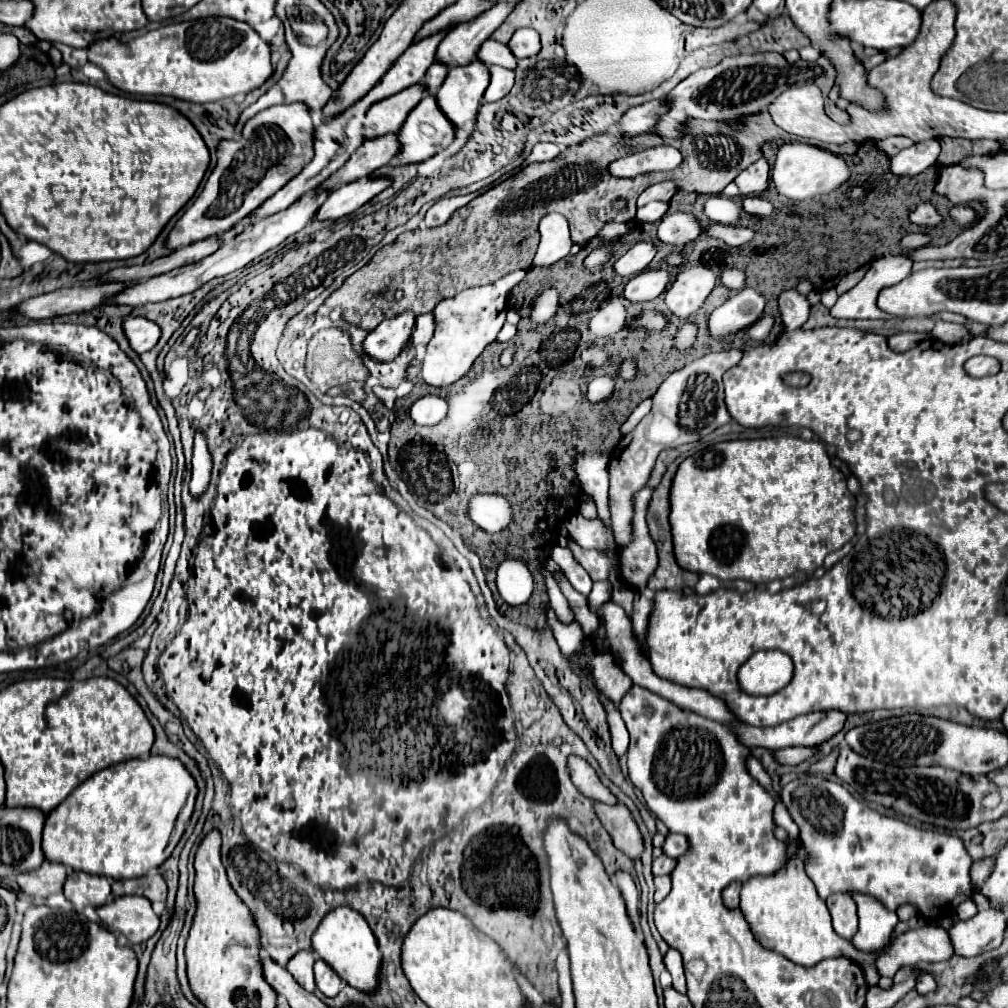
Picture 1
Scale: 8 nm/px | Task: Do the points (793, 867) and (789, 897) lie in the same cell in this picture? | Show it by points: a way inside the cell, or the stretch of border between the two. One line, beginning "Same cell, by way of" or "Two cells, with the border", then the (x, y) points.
Same cell, by way of (793, 882)

